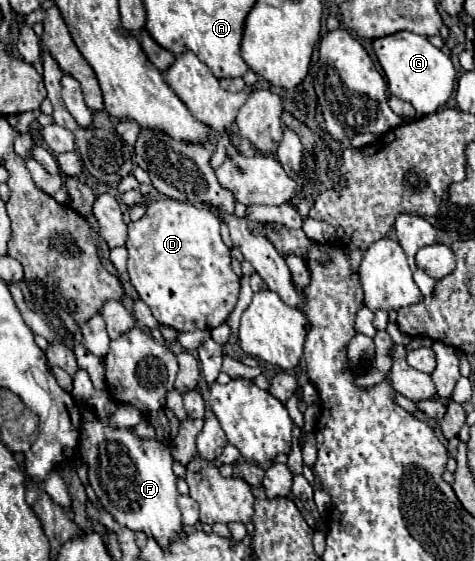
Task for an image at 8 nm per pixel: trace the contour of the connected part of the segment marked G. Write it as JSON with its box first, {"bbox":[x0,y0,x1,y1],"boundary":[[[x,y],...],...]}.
{"bbox":[374,32,456,116],"boundary":[[[396,32],[392,36],[384,36],[374,40],[374,54],[386,74],[388,90],[392,96],[410,102],[420,116],[434,114],[454,90],[456,70],[452,60],[442,54],[442,50],[434,48],[426,36],[414,32]]]}

